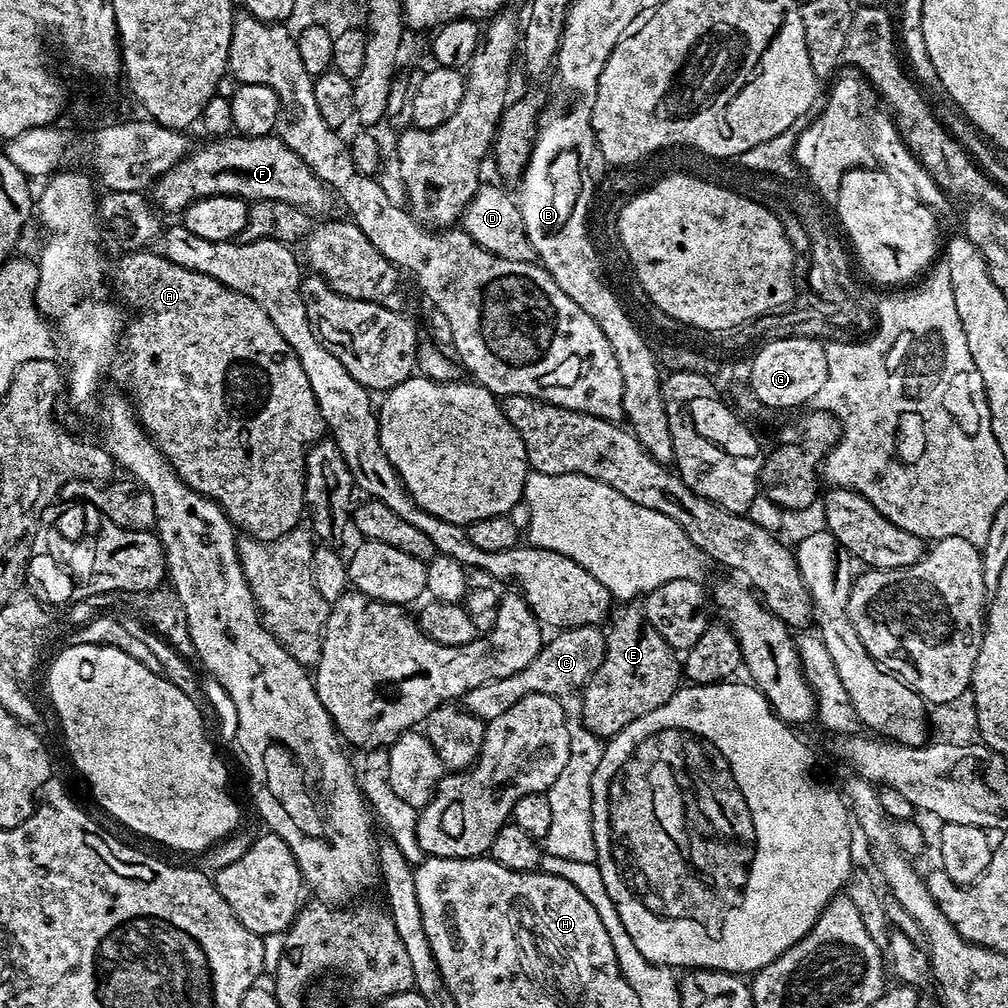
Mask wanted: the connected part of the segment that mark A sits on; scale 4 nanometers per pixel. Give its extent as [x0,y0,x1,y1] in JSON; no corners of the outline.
[114,250,326,540]

